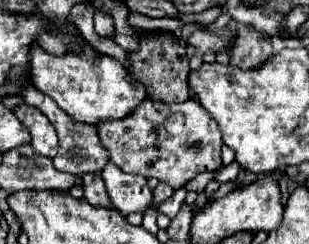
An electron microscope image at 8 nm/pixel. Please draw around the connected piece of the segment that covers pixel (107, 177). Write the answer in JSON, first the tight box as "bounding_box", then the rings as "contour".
{"bounding_box":[100,162,152,216],"contour":[[[108,162],[100,174],[106,182],[106,190],[114,208],[124,212],[124,216],[130,212],[144,212],[152,202],[152,192],[142,176],[120,172],[120,168],[116,168],[112,162]]]}

